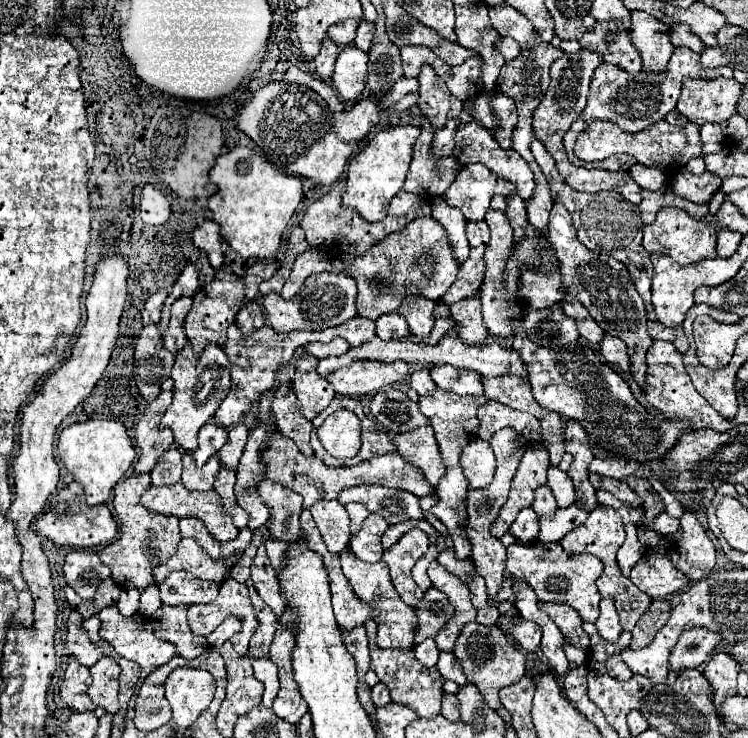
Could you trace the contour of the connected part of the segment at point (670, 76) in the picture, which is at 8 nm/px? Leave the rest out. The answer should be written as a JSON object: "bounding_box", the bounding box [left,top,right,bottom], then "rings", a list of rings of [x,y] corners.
{"bounding_box":[564,46,732,170],"rings":[[[680,46],[672,52],[666,72],[638,72],[636,76],[630,76],[626,70],[606,64],[602,62],[602,66],[594,72],[592,82],[590,82],[590,94],[588,94],[588,104],[582,110],[580,118],[568,128],[568,132],[564,134],[564,148],[568,154],[568,160],[576,166],[584,166],[584,168],[602,168],[602,170],[630,170],[630,166],[636,164],[634,156],[628,154],[616,154],[610,156],[602,162],[582,162],[576,158],[574,154],[574,142],[578,138],[578,134],[584,130],[584,126],[588,126],[592,120],[610,120],[616,122],[618,126],[622,126],[622,130],[642,130],[658,120],[662,120],[670,110],[676,108],[678,96],[680,96],[680,88],[682,88],[682,80],[690,76],[690,78],[732,78],[732,68],[718,68],[718,70],[702,70],[702,66],[698,66],[698,54],[692,52],[686,46]]]}

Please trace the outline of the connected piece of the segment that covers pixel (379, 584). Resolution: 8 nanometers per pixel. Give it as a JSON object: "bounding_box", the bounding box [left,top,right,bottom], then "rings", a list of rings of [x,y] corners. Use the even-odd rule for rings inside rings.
{"bounding_box":[340,550,414,648],"rings":[[[344,550],[340,554],[342,562],[342,572],[348,578],[354,594],[364,600],[366,604],[372,606],[372,620],[378,626],[378,646],[380,648],[412,648],[414,640],[414,608],[406,606],[400,598],[398,592],[394,590],[388,574],[388,566],[384,562],[368,564],[356,558],[350,550]]]}

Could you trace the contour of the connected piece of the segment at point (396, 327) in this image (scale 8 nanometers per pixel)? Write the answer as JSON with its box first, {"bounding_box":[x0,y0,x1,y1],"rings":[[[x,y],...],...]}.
{"bounding_box":[376,312,408,340],"rings":[[[392,312],[392,314],[386,314],[376,320],[376,334],[386,340],[404,338],[404,336],[408,336],[408,324],[402,318],[402,314]]]}

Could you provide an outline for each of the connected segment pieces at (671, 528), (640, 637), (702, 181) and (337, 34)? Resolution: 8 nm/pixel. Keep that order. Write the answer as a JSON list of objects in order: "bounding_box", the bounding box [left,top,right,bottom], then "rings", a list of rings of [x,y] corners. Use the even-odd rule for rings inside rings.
[{"bounding_box":[642,514,680,536],"rings":[[[660,514],[654,522],[654,526],[650,526],[646,520],[642,520],[642,526],[644,528],[654,528],[658,534],[662,536],[668,536],[668,534],[674,534],[678,528],[680,528],[680,522],[676,518],[670,518],[668,514]]]},{"bounding_box":[630,598,670,650],"rings":[[[666,598],[664,600],[654,600],[650,604],[650,608],[638,620],[636,628],[632,630],[630,648],[638,650],[638,648],[648,646],[654,640],[656,632],[666,624],[668,618],[670,618],[670,600],[666,600]]]},{"bounding_box":[670,168,722,204],"rings":[[[682,168],[674,174],[670,188],[674,190],[676,196],[680,196],[684,200],[706,204],[706,202],[710,202],[713,194],[720,190],[720,184],[722,184],[722,180],[718,180],[718,176],[714,176],[710,172],[696,175],[688,172],[686,168]]]},{"bounding_box":[328,20,360,46],"rings":[[[346,20],[342,24],[334,24],[330,30],[328,30],[328,38],[334,38],[334,42],[338,46],[346,46],[346,44],[352,44],[354,42],[354,36],[356,36],[356,28],[358,28],[360,20]]]}]

